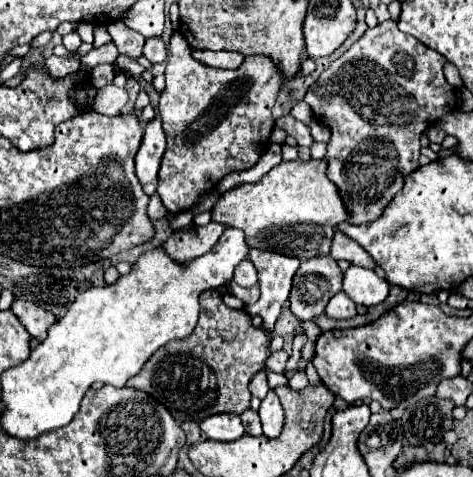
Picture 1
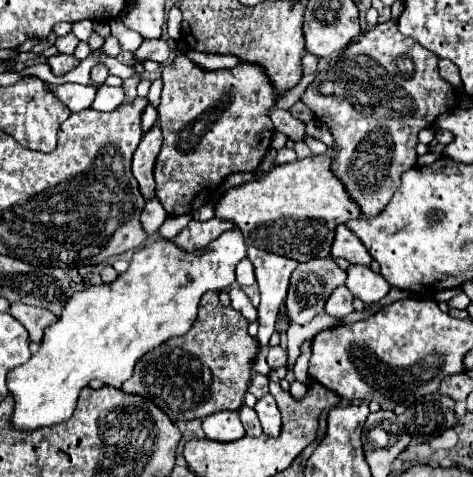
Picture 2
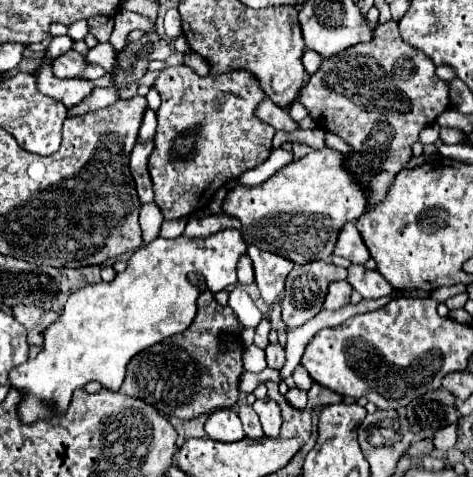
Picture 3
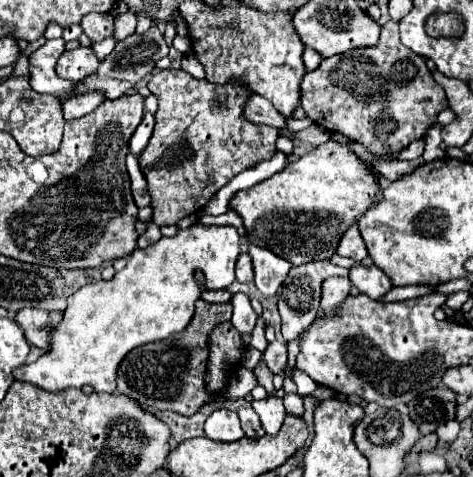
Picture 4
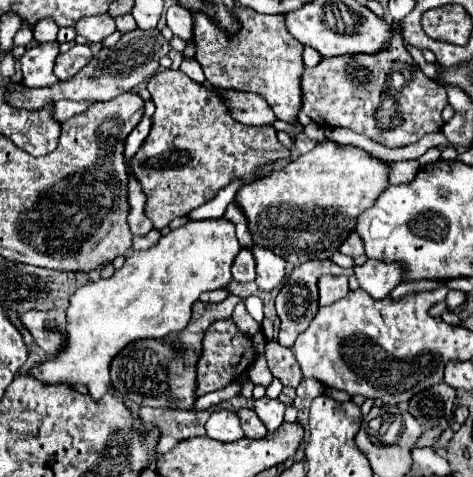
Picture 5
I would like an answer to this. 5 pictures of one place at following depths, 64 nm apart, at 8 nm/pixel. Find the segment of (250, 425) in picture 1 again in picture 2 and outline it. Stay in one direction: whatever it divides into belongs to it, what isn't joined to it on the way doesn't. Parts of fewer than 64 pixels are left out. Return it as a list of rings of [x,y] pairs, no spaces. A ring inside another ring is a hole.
[[[244,406],[244,410],[240,410],[238,414],[240,414],[240,420],[242,420],[248,436],[260,436],[262,434],[262,426],[260,426],[260,420],[258,420],[254,408]]]

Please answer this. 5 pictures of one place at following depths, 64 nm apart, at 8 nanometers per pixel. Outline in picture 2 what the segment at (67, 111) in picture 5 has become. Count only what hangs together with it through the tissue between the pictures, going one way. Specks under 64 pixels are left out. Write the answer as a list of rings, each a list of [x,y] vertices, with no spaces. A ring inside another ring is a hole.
[[[104,84],[96,92],[92,108],[100,110],[100,112],[112,112],[116,106],[122,106],[122,104],[124,104],[124,90]]]

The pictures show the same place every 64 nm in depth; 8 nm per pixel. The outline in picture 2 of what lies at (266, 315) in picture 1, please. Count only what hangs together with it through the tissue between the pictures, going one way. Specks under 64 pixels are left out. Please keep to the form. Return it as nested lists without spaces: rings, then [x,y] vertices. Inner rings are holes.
[[[248,246],[248,260],[256,268],[256,282],[260,286],[260,306],[258,306],[259,328],[256,338],[259,346],[269,344],[275,332],[276,318],[280,306],[286,300],[290,274],[296,270],[298,262],[272,252],[262,252],[254,246]]]

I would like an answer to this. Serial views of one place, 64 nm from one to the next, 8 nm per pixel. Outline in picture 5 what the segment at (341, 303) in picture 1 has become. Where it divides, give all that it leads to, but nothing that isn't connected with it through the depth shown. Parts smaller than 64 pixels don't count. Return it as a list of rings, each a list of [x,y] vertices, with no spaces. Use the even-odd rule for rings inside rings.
[[[322,276],[318,280],[318,290],[320,306],[330,306],[348,294],[348,276]]]

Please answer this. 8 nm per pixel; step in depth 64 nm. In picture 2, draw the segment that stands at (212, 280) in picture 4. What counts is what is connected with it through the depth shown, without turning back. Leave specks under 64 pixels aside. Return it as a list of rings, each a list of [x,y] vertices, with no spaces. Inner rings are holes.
[[[238,228],[226,230],[214,240],[214,244],[194,254],[180,252],[168,240],[156,240],[140,248],[132,258],[130,268],[112,284],[88,286],[82,292],[76,292],[68,300],[58,322],[46,328],[38,352],[32,354],[26,364],[8,372],[8,392],[14,398],[10,426],[20,432],[32,432],[68,421],[74,413],[80,391],[91,380],[103,380],[104,384],[116,384],[116,388],[120,388],[124,378],[134,374],[134,366],[144,354],[174,336],[184,336],[188,328],[192,328],[198,318],[198,302],[204,292],[224,290],[234,284],[234,268],[242,258],[246,258],[246,244]]]

